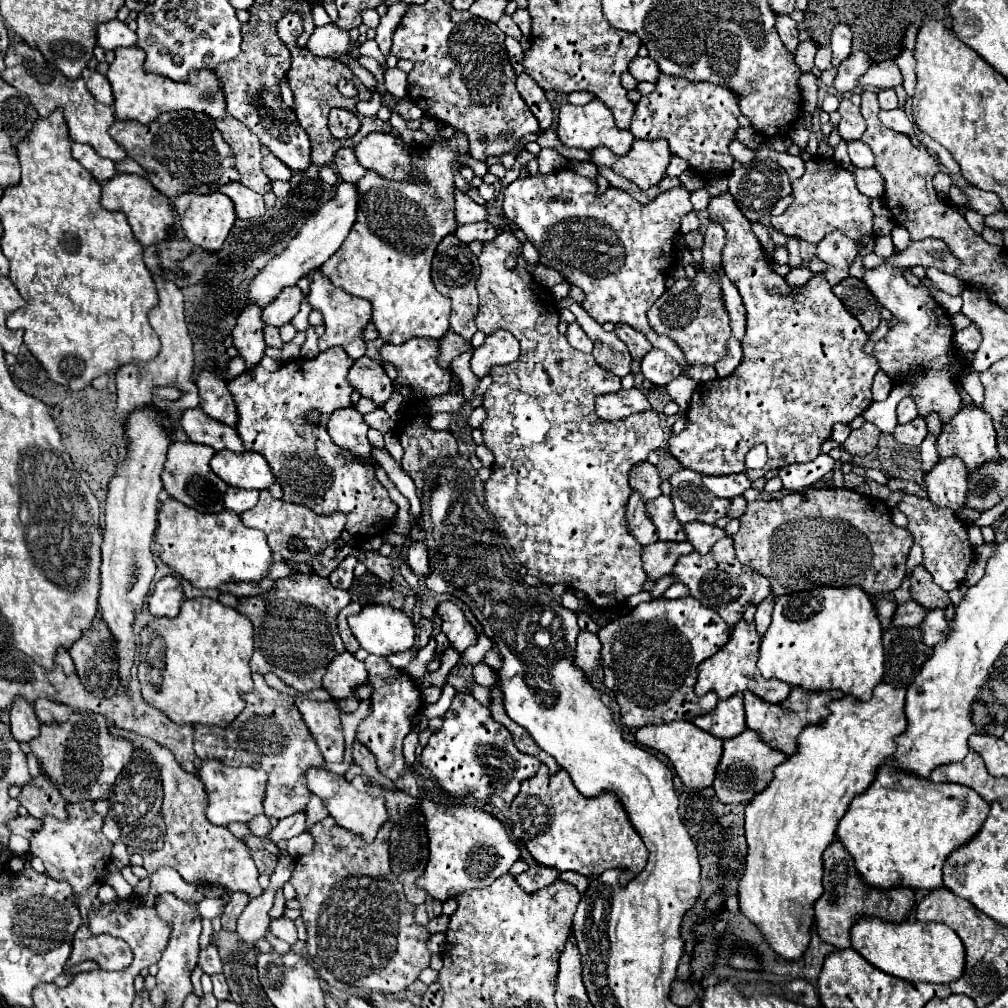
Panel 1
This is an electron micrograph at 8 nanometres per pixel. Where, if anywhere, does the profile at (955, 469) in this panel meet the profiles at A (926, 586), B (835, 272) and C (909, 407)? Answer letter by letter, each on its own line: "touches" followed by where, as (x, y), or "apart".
A: apart
B: apart
C: apart

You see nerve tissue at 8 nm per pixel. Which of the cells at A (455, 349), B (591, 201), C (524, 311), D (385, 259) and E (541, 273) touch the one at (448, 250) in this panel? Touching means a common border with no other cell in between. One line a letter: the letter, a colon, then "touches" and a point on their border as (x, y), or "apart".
A: touches (460, 335)
B: apart
C: touches (477, 293)
D: touches (433, 282)
E: apart

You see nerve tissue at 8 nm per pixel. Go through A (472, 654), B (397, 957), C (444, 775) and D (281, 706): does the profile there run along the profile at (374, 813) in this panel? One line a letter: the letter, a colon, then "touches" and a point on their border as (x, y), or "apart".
A: apart
B: touches (355, 832)
C: apart
D: touches (306, 777)

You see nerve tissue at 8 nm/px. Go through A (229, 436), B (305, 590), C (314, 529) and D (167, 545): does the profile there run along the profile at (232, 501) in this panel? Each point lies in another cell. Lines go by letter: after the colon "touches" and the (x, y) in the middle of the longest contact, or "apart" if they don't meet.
A: apart
B: apart
C: touches (253, 506)
D: touches (232, 511)

